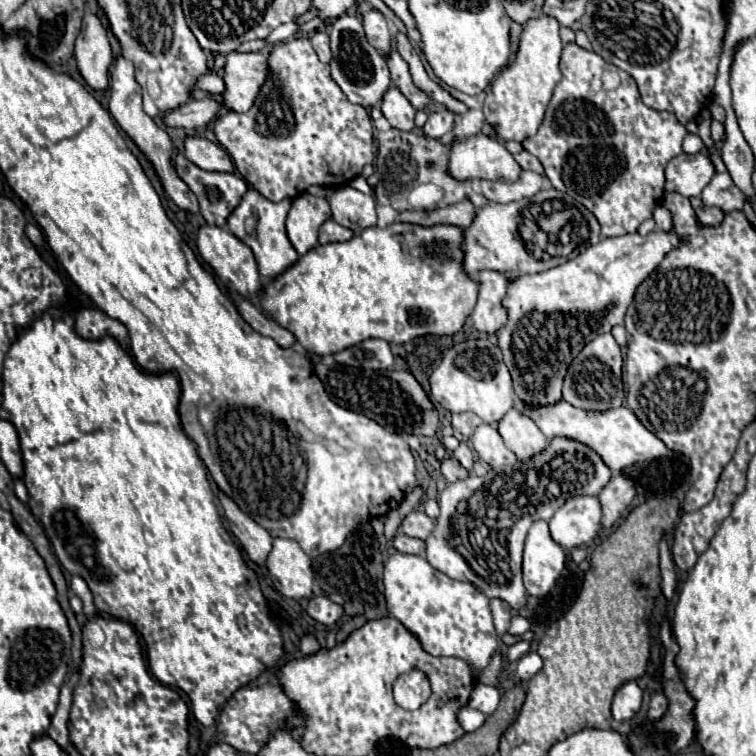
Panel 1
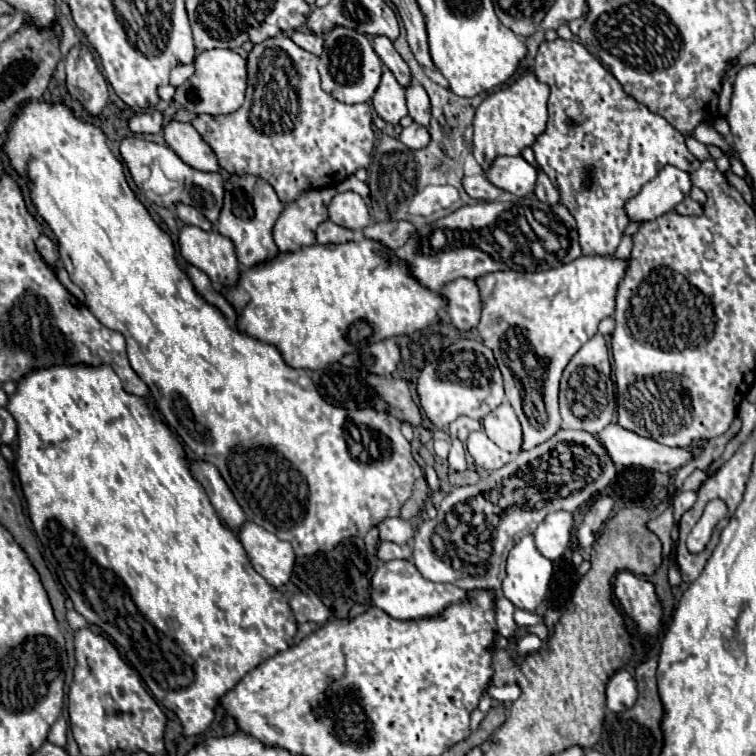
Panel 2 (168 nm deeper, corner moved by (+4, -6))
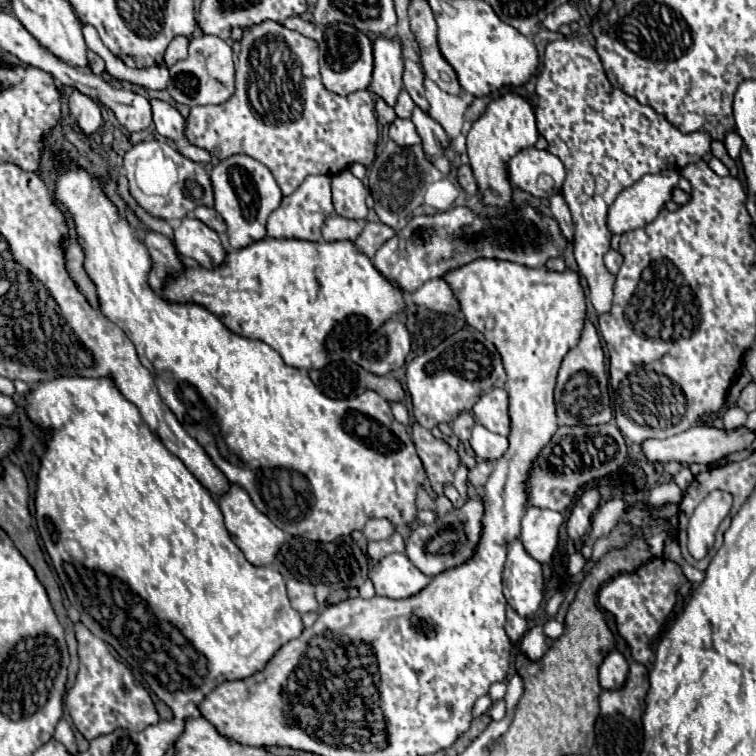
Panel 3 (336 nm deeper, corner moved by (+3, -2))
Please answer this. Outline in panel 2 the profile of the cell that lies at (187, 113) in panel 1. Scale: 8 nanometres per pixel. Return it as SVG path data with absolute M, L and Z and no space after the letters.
M141 110L129 118L129 130L135 134L157 134L163 130L163 114L159 110Z

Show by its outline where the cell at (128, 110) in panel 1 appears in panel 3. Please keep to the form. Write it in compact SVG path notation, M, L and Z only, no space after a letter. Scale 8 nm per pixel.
M198 206L194 210L194 218L198 218L200 222L204 222L208 228L216 230L218 234L222 234L226 230L226 224L222 220L222 216L214 210L214 208L206 208L206 206Z

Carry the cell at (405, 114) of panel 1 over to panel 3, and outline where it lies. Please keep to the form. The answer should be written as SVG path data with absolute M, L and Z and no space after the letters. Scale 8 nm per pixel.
M378 38L374 42L374 74L370 90L388 106L396 106L402 90L402 48L396 40Z

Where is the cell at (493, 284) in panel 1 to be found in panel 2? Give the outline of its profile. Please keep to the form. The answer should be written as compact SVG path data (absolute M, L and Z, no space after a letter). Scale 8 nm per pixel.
M467 278L453 280L445 284L445 288L441 288L439 294L447 300L445 312L449 314L451 324L455 328L465 332L479 324L483 304L481 304L479 288L473 280L467 280Z

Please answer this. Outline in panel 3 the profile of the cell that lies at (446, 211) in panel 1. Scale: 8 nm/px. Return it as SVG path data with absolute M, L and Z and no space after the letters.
M366 222L366 228L362 230L362 234L356 238L356 246L366 252L370 258L376 254L376 250L388 242L394 236L394 228L382 224L382 222Z

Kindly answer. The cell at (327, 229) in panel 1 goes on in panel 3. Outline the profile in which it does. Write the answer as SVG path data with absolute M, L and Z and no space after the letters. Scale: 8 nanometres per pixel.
M338 214L326 218L326 222L322 226L322 236L328 242L332 242L332 240L352 240L354 242L358 238L358 232L362 232L360 222L342 218Z

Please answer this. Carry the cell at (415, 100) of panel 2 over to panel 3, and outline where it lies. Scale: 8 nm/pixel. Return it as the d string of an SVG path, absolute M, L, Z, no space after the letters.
M420 106L414 108L412 122L414 122L414 126L422 138L422 144L426 148L426 156L430 156L430 160L438 158L448 144L448 136L444 132L444 128L436 120L432 120L428 116L428 112L424 112Z

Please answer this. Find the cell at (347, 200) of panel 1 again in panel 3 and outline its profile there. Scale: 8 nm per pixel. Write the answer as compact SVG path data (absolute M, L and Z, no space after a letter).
M350 170L332 176L332 202L336 214L352 220L366 220L368 194L369 189L356 176L352 176Z

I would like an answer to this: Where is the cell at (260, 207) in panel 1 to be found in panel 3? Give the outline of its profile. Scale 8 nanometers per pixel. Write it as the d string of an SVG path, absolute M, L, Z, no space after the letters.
M238 154L222 160L210 172L214 184L214 198L216 198L216 212L224 218L228 230L228 242L234 250L246 248L246 244L258 242L266 238L266 220L274 208L278 208L282 200L282 192L272 176L272 172L260 164L258 160Z

